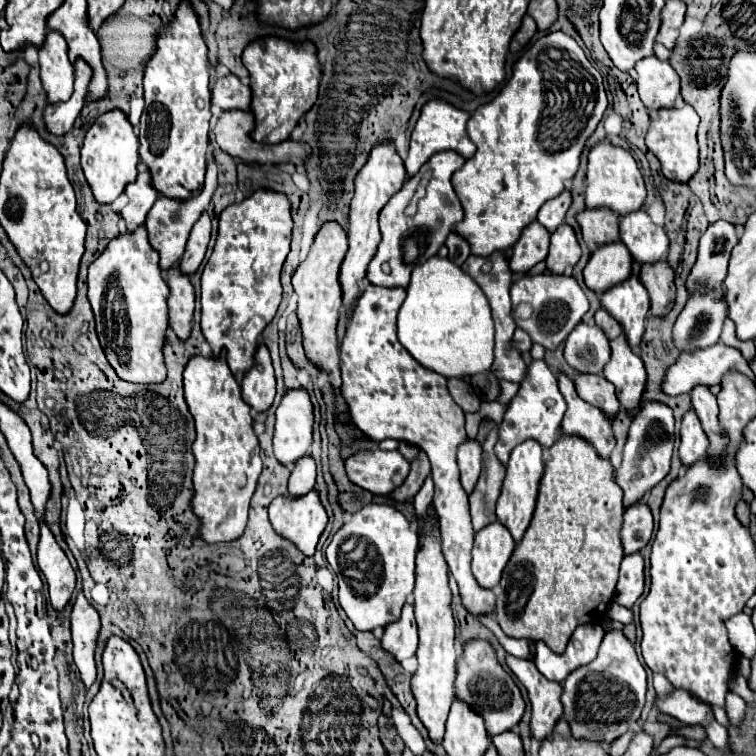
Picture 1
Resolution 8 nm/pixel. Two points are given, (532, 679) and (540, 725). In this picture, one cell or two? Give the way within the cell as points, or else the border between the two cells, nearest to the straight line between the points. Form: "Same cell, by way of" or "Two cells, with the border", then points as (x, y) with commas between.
Same cell, by way of (535, 699), (535, 718), (538, 726)

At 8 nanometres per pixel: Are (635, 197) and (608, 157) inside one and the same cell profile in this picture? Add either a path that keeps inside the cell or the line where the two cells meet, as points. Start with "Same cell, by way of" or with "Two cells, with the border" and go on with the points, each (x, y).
Same cell, by way of (628, 172)

